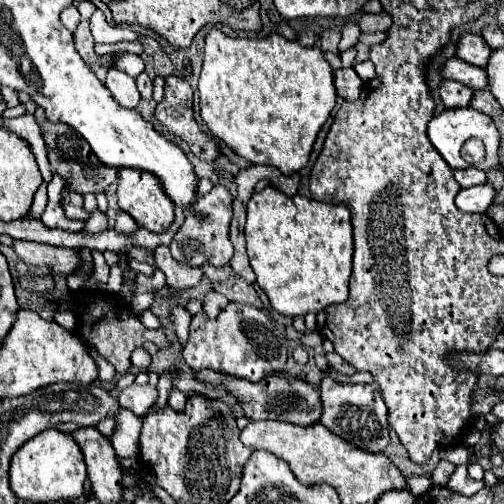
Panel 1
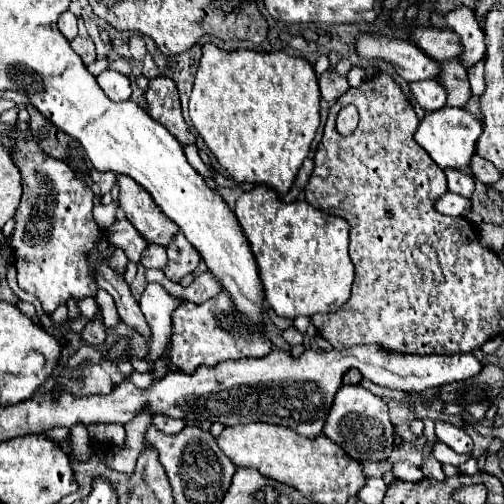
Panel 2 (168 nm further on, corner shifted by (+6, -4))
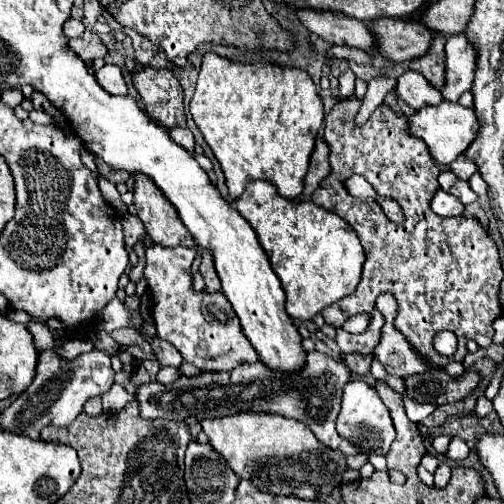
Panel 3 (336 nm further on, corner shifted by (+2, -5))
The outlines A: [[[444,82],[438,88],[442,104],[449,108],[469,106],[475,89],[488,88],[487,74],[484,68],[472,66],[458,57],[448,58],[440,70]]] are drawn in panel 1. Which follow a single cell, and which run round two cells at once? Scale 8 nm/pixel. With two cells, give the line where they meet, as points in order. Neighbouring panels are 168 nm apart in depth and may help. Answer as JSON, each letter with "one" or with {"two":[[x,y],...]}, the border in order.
{"A":{"two":[[444,80],[452,79],[459,81],[473,90]]}}

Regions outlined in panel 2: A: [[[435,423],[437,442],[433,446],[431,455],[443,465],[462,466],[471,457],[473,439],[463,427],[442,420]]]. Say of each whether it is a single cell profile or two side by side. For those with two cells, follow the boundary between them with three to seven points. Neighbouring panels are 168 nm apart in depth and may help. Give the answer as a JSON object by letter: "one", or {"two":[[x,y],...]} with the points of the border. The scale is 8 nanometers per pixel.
{"A":{"two":[[437,441],[445,443],[455,451],[469,453]]}}

